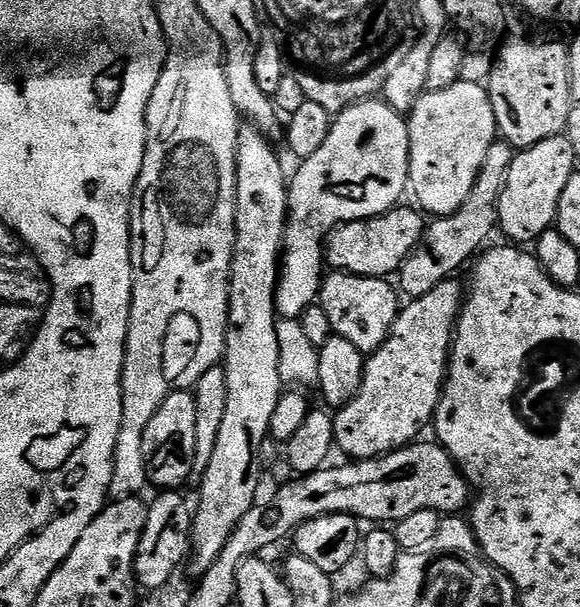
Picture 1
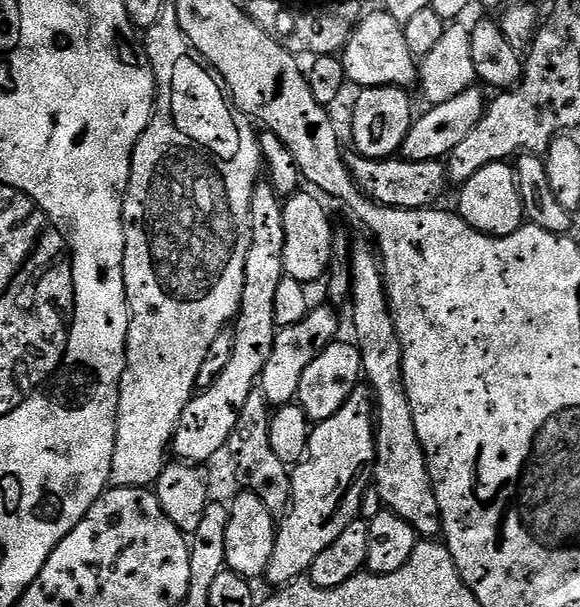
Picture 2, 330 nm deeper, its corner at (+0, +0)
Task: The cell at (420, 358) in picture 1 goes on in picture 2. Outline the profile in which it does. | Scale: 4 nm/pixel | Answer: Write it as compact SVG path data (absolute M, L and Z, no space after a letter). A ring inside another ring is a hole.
M357 386L350 394L350 398L346 398L346 402L342 406L342 410L338 410L338 414L334 414L330 418L319 421L309 431L308 434L308 451L304 453L303 460L291 469L292 474L292 503L288 506L288 513L279 521L276 529L276 541L274 542L274 554L270 554L270 566L266 573L266 580L276 584L272 586L283 586L293 583L305 575L311 569L314 558L318 558L318 554L322 554L322 550L326 550L326 546L330 546L330 542L334 542L334 538L338 538L338 534L342 534L342 530L346 530L346 526L350 526L350 522L360 516L360 499L363 498L363 491L373 483L374 469L376 467L376 417L368 414L368 416L360 416L360 412L371 413L374 408L374 397L367 387Z

